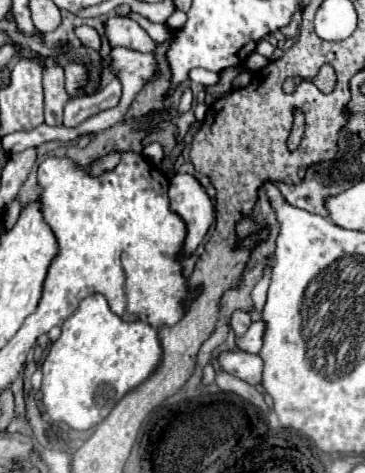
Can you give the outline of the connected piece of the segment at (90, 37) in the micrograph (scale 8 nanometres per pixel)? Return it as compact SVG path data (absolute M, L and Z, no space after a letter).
M82 25L82 27L76 29L76 35L80 37L80 41L82 41L86 47L94 47L94 49L100 47L100 35L98 35L96 29Z

